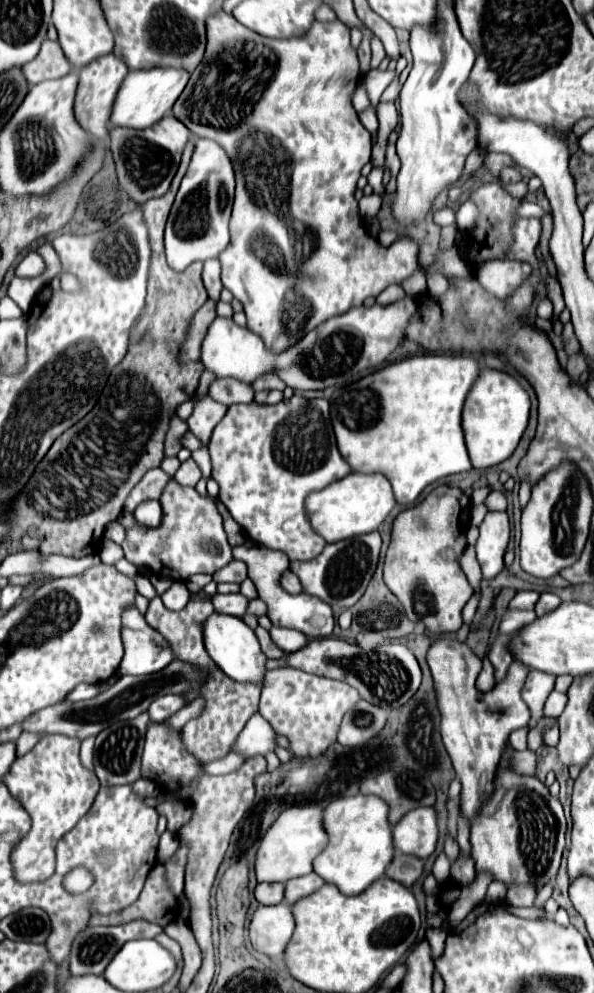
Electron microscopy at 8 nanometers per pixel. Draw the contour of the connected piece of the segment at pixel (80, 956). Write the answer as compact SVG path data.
M131 921L131 923L125 923L125 925L119 925L119 927L87 927L85 931L81 931L75 939L73 939L73 945L71 945L71 975L87 975L87 973L93 973L93 975L103 975L105 967L111 963L111 959L115 957L115 953L129 941L129 939L151 939L155 937L157 933L161 933L163 927L159 925L153 925L149 921Z

